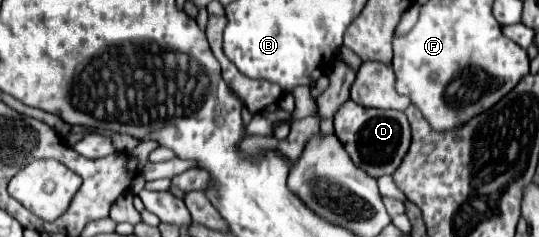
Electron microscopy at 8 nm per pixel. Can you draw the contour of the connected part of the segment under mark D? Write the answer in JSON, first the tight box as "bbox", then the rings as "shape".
{"bbox":[334,101,410,177],"shape":[[[346,101],[334,115],[334,131],[348,151],[350,159],[372,177],[392,175],[396,165],[404,159],[410,145],[410,125],[402,111],[392,109],[370,109],[354,101]]]}

